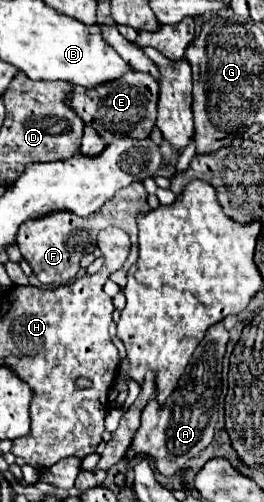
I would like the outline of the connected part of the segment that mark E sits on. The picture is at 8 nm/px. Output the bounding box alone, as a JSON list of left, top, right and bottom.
[65,71,159,157]

